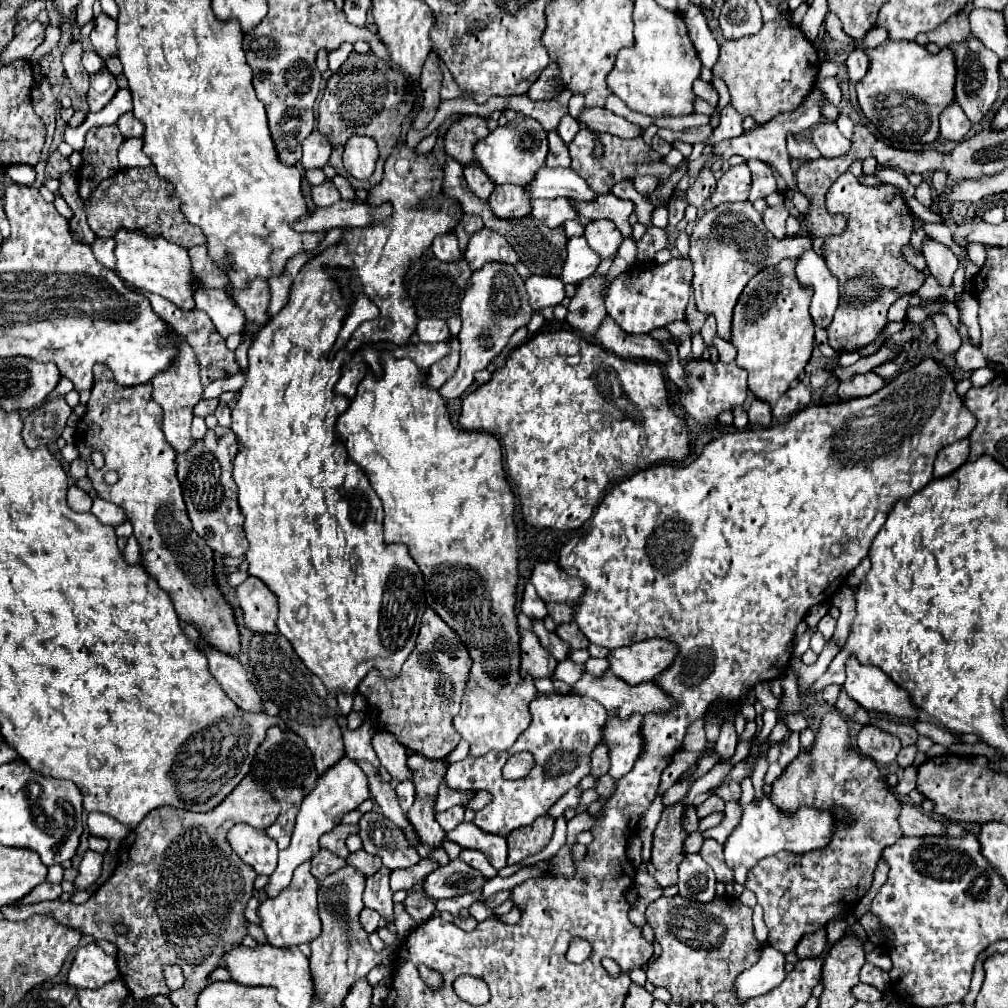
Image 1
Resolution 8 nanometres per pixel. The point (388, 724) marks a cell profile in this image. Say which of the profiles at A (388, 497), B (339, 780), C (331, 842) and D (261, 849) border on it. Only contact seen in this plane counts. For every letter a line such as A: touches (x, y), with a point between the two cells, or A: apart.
A: touches (468, 669)
B: apart
C: apart
D: apart

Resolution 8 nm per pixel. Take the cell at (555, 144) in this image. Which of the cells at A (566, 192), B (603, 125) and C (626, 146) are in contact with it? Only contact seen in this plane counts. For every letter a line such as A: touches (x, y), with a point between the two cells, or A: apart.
A: touches (557, 166)
B: apart
C: touches (569, 154)

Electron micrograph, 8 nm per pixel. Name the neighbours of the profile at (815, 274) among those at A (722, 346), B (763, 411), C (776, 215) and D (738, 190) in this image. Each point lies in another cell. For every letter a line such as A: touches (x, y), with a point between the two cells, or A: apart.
A: apart
B: apart
C: apart
D: apart

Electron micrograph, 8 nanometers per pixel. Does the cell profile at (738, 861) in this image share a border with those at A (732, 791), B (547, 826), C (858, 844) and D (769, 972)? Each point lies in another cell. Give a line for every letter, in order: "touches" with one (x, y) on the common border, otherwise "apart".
A: touches (740, 792)
B: apart
C: touches (792, 852)
D: apart

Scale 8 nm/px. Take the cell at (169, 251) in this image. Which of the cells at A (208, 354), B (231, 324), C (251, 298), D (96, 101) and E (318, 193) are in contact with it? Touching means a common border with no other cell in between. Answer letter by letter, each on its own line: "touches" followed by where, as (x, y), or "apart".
A: touches (164, 298)
B: touches (193, 297)
C: apart
D: apart
E: apart

